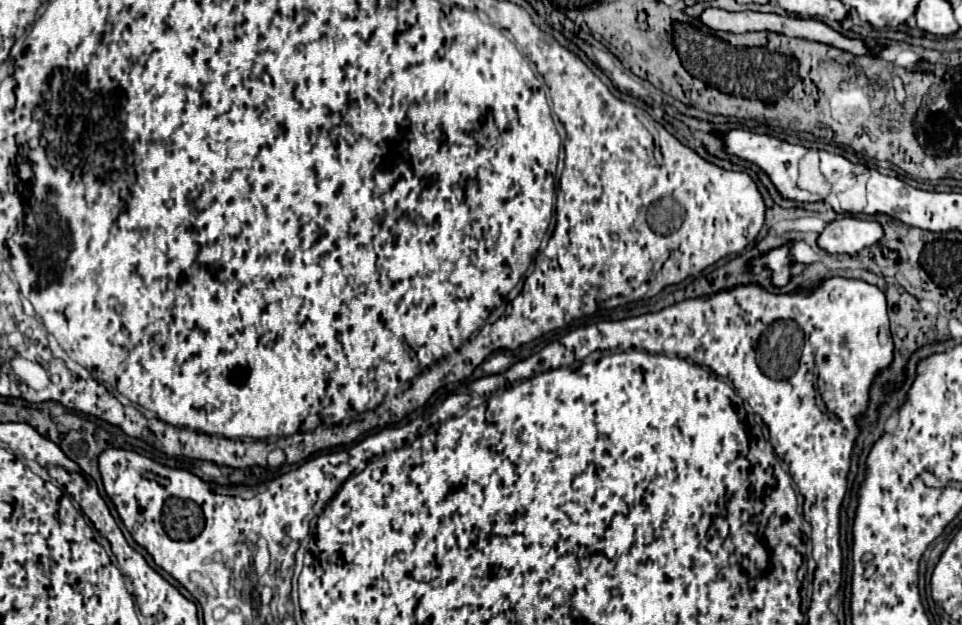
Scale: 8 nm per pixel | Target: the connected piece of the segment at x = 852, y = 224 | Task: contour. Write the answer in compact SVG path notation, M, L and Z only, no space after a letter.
M843 217L829 223L819 235L819 247L829 253L859 253L865 247L875 245L883 237L883 225L877 221Z

